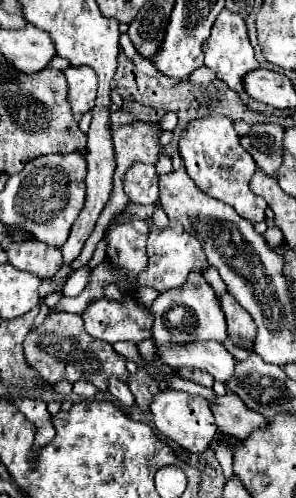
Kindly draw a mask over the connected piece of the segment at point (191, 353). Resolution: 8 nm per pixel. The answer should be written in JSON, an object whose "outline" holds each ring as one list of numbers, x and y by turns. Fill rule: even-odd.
{"outline":[[190,343,190,345,156,345,158,357,170,365,176,367,200,367,208,371,216,381,228,385,230,377,234,377,236,359,228,353,228,349,222,343]]}

